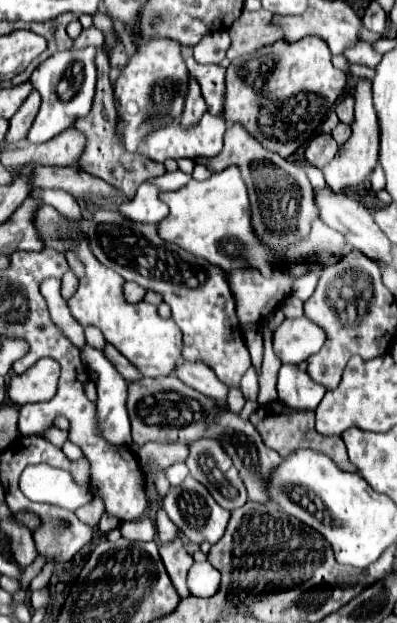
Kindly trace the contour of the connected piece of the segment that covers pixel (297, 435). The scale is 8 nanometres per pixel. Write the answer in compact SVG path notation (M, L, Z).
M273 401L273 403L267 403L267 405L259 405L257 411L251 413L249 421L257 427L257 431L261 433L261 437L265 441L265 445L271 447L273 451L277 451L281 457L291 455L297 447L313 447L313 449L329 453L329 457L335 459L339 469L357 473L357 467L347 457L343 439L341 437L325 437L325 435L317 433L317 429L315 429L315 411L301 411L301 409L289 407L281 401Z

